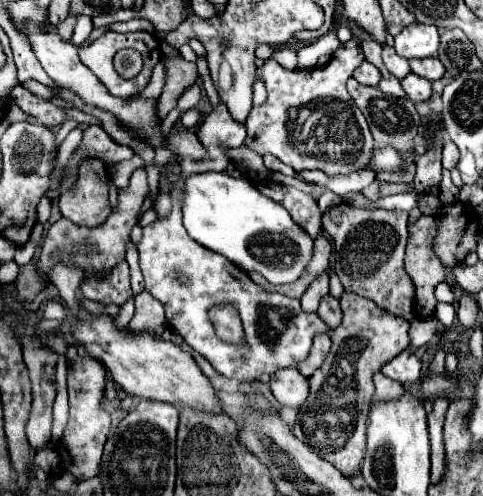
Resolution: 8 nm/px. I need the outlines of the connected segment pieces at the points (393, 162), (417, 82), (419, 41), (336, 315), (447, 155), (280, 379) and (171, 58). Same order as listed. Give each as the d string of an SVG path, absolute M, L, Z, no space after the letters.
M375 147L373 149L373 167L377 171L381 171L381 169L395 171L395 169L399 169L399 163L401 163L401 159L393 147Z
M409 73L405 79L401 79L401 87L409 95L409 99L415 103L427 101L431 97L431 81L427 81L415 73Z
M411 23L395 37L395 51L405 59L433 57L439 49L439 33L435 25Z
M325 295L325 297L321 299L317 313L319 313L319 317L321 317L331 329L335 329L335 327L339 325L339 321L343 319L343 317L341 317L343 313L341 313L339 299L335 299L335 297L331 297L331 295Z
M445 141L445 147L443 147L443 167L445 169L451 169L455 167L459 161L459 149L453 141Z
M287 367L279 369L277 373L271 375L271 393L283 407L293 407L299 409L307 395L309 395L309 379L305 379L297 367Z
M161 43L161 51L165 55L165 67L167 67L167 75L165 75L165 87L163 93L159 97L159 117L165 117L177 103L179 95L195 83L197 79L197 67L195 63L187 63L181 53L175 53L175 47L171 47L169 43Z

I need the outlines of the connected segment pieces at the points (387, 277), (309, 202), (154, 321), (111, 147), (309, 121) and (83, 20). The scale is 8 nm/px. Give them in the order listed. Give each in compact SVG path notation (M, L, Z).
M341 203L323 215L323 231L329 233L331 241L335 243L335 261L331 261L331 267L341 279L345 291L367 297L391 315L409 321L415 315L415 285L403 269L407 217L407 213L355 209L347 203Z
M285 187L283 189L285 199L283 199L283 207L291 213L291 217L311 235L315 237L317 233L321 233L321 211L317 207L317 201L293 187Z
M145 289L135 295L135 315L131 319L131 323L127 325L127 329L131 331L151 331L155 335L161 335L165 331L165 313L163 313L163 305L159 305L159 301L155 301L151 297L151 293L147 293Z
M89 125L83 133L83 141L73 153L73 161L77 163L83 155L93 155L97 159L109 159L109 161L125 161L133 159L135 151L127 145L119 145L107 137L107 133L99 125Z
M355 41L343 43L323 69L287 71L267 59L257 73L267 87L269 99L265 105L251 109L245 121L245 145L259 155L273 153L297 173L317 169L333 177L367 169L371 163L373 137L363 113L345 89L347 79L363 59L363 51Z
M79 15L79 17L77 17L77 25L75 25L75 33L73 33L71 43L73 43L73 45L81 45L81 43L89 37L91 31L93 31L91 17L89 17L89 15Z

